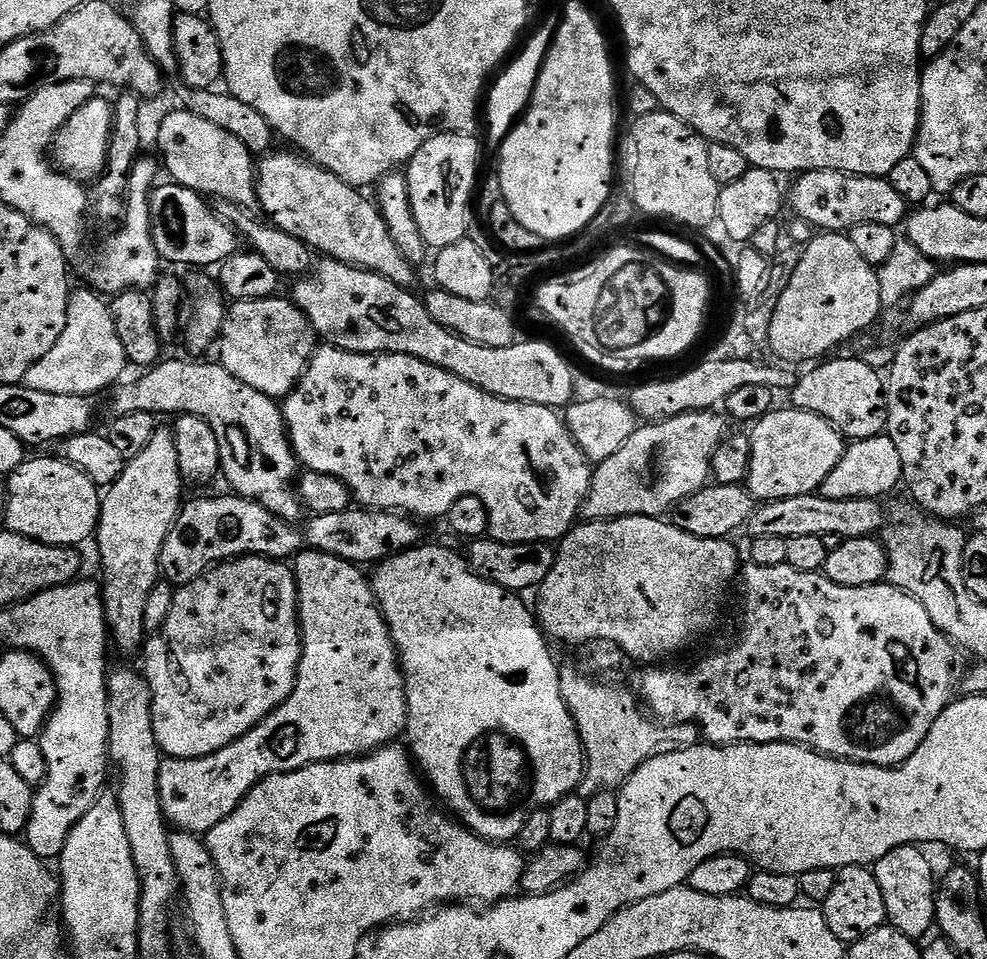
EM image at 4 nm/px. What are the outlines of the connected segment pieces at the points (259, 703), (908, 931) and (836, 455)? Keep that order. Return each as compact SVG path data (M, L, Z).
M238 556L235 560L225 560L223 564L209 568L207 572L188 584L179 585L172 598L170 614L166 614L166 622L142 649L142 657L144 656L142 675L152 691L152 725L154 738L158 742L161 753L174 760L202 758L242 738L254 725L262 723L275 708L282 706L286 698L290 698L296 685L300 649L300 595L296 592L296 573L287 563L267 560L264 556Z
M907 844L890 850L886 858L874 865L878 886L882 886L882 898L886 901L887 923L915 941L933 931L936 923L938 876L932 873L932 864L924 852L927 851L923 847Z
M791 406L779 408L751 425L752 453L746 487L748 493L760 502L813 495L830 470L834 470L834 466L838 466L844 457L846 441L834 425L818 418L818 414Z

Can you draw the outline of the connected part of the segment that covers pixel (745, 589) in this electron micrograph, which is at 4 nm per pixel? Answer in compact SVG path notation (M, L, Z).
M751 562L743 565L738 576L738 588L739 584L740 604L744 607L744 625L740 628L740 637L737 638L736 644L722 649L721 652L712 652L709 656L702 657L693 668L648 666L643 669L638 696L646 705L647 711L657 721L671 722L673 725L691 724L694 721L703 739L709 744L769 744L770 742L802 744L805 748L814 748L823 756L833 756L836 760L852 760L855 764L894 768L906 763L910 754L914 754L914 750L922 746L922 742L936 724L938 714L942 714L942 710L946 710L946 706L952 703L957 695L956 687L959 684L961 687L965 679L965 653L945 632L940 632L938 626L934 626L922 602L918 602L901 588L895 588L893 584L881 582L870 586L838 586L820 572L799 572L788 564L759 568Z

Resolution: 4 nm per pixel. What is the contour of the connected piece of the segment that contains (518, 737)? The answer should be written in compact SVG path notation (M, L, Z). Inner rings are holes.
M421 543L409 548L407 552L397 552L387 560L375 565L371 573L372 588L376 592L376 601L384 611L384 621L392 632L392 641L396 654L400 658L400 670L404 673L404 689L408 703L408 727L406 744L418 765L419 771L426 777L431 791L444 799L443 807L459 823L476 836L493 842L512 842L517 836L530 813L536 809L547 809L562 798L573 795L584 779L584 747L576 729L574 718L562 698L560 689L560 668L548 649L549 641L542 631L533 609L519 600L515 591L508 591L493 581L473 572L469 561L463 555L451 552L448 548L439 548L436 544Z

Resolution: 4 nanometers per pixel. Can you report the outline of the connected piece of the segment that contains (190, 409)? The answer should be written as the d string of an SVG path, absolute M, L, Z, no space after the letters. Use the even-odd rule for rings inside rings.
M161 359L159 364L140 374L133 384L121 383L111 393L113 413L125 416L148 412L157 418L164 415L172 418L177 414L202 418L218 438L222 476L228 479L232 487L229 489L235 495L266 506L266 510L278 518L299 521L302 501L294 487L298 461L288 441L281 405L273 397L254 390L254 386L246 386L246 382L234 378L219 362L203 364L200 361L203 359L188 359L192 360Z

